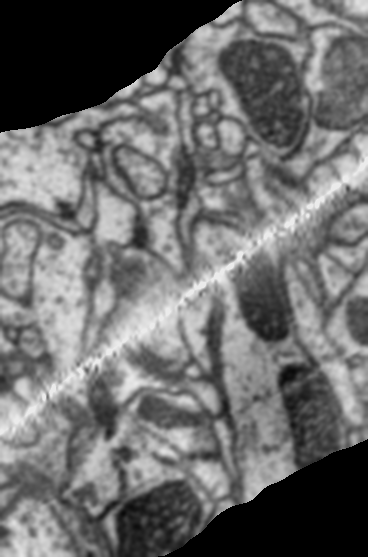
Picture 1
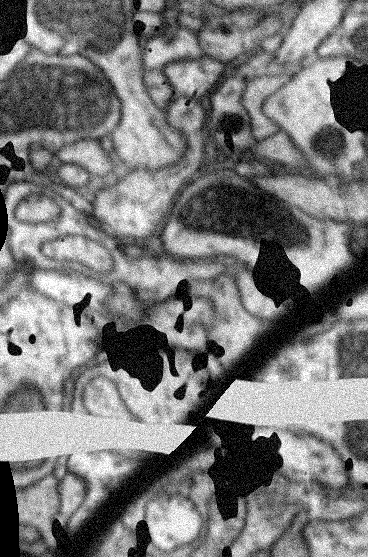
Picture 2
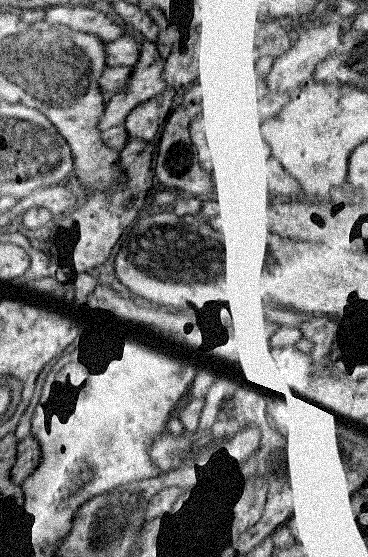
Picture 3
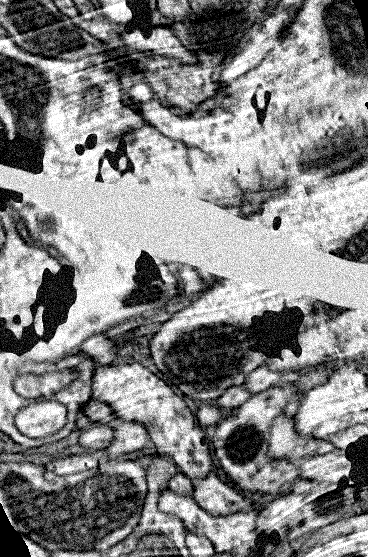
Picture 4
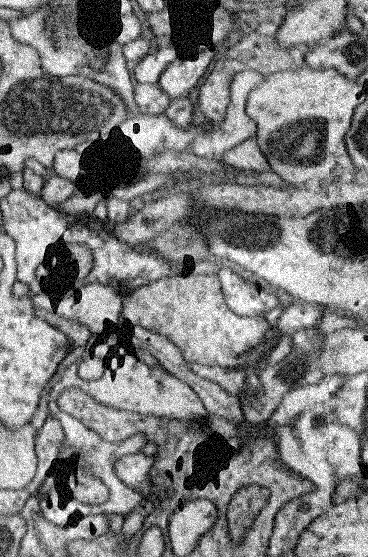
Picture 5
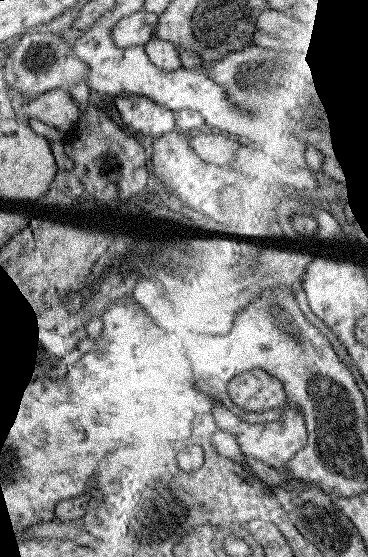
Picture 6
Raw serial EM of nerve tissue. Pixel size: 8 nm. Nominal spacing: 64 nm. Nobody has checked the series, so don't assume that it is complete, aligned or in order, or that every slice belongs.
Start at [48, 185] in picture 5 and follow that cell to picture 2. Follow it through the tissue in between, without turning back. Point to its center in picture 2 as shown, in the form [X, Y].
[72, 176]

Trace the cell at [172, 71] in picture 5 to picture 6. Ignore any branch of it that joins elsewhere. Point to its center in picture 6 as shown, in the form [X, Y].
[140, 115]

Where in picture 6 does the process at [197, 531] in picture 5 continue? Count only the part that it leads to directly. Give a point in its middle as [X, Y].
[237, 548]

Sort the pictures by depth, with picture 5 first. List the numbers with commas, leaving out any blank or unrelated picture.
5, 1, 2, 3, 4, 6

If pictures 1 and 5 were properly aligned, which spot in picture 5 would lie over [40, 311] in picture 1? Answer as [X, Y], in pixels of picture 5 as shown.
[148, 412]

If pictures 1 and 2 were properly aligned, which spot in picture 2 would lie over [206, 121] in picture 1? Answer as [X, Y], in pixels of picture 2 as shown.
[56, 166]

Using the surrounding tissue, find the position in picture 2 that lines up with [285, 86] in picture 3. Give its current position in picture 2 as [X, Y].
[289, 66]

